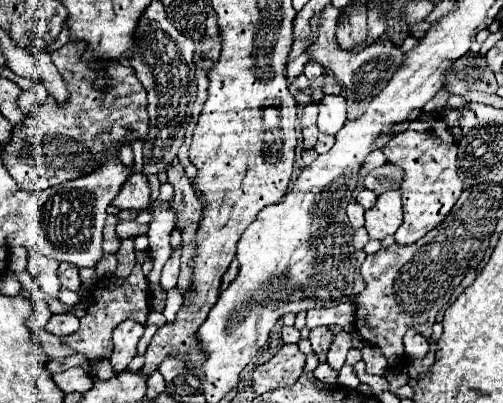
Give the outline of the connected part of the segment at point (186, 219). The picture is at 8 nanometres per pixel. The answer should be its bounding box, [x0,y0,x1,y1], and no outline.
[167,163,203,293]

